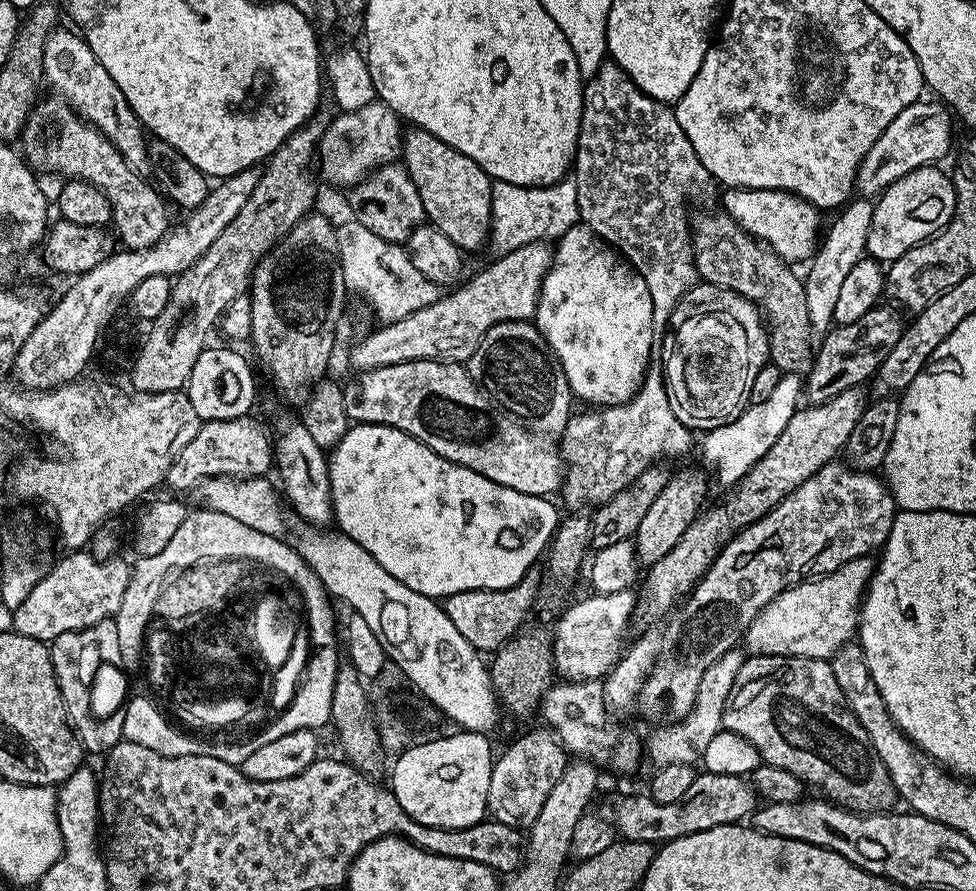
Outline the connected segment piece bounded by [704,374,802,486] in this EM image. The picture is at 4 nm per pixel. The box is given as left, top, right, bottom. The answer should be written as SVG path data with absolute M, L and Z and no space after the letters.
M796 374L781 375L778 386L774 386L766 402L749 403L735 418L713 427L707 433L709 436L704 440L704 460L716 471L716 476L722 483L728 484L727 486L739 484L741 478L763 458L766 450L774 446L778 434L786 430L786 422L790 422L802 404L802 380L794 375Z

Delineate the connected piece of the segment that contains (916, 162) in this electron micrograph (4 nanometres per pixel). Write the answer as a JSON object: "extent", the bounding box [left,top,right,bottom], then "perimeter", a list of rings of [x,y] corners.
{"extent":[858,98,953,193],"perimeter":[[[921,98],[906,106],[906,110],[902,110],[902,114],[898,114],[898,118],[894,118],[886,130],[882,130],[878,142],[874,142],[860,163],[858,188],[864,191],[861,193],[879,193],[891,181],[910,174],[914,169],[935,165],[951,150],[953,113],[947,104],[936,98],[931,99]]]}

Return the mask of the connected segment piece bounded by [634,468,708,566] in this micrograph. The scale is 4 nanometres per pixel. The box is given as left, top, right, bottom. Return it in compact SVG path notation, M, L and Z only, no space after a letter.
M688 468L685 472L676 472L664 484L664 489L656 492L654 502L650 502L650 510L646 510L646 514L642 518L642 522L638 526L634 537L634 547L639 563L644 566L651 566L660 561L663 556L668 554L670 550L674 550L674 546L682 538L682 534L689 528L692 521L698 516L702 506L700 503L704 500L704 495L708 492L708 484L704 481L704 476L694 469Z

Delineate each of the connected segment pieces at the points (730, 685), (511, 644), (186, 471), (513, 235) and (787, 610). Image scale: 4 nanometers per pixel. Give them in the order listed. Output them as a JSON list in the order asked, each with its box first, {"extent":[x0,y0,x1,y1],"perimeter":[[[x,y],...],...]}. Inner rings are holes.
[{"extent":[646,648,745,765],"perimeter":[[[735,648],[728,651],[718,662],[714,662],[699,680],[698,694],[695,698],[695,706],[691,708],[690,714],[679,721],[677,727],[672,724],[657,727],[652,730],[646,742],[646,752],[651,758],[658,762],[657,765],[666,764],[690,764],[695,765],[704,757],[706,747],[714,736],[723,729],[724,709],[731,699],[731,695],[739,681],[738,674],[745,667],[743,651]],[[675,728],[678,728],[676,731]]]},{"extent":[490,628,554,716],"perimeter":[[[540,628],[532,632],[529,630],[517,633],[511,638],[508,643],[504,644],[498,650],[498,655],[494,666],[490,668],[490,679],[495,692],[495,695],[501,700],[504,699],[504,704],[516,716],[528,716],[531,712],[535,713],[539,709],[544,693],[550,687],[550,680],[546,677],[553,673],[554,665],[552,662],[552,632],[549,629]]]},{"extent":[166,415,274,490],"perimeter":[[[246,415],[201,423],[197,437],[169,466],[166,473],[169,486],[192,490],[211,476],[267,477],[268,471],[272,472],[274,468],[274,444],[269,429],[264,429],[258,421],[252,419],[251,415]]]},{"extent":[490,179,579,253],"perimeter":[[[562,179],[551,188],[523,188],[501,180],[492,185],[490,244],[497,248],[497,253],[517,252],[527,244],[541,243],[547,232],[562,233],[573,228],[579,220],[575,179]]]},{"extent":[742,555,874,661],"perimeter":[[[871,555],[859,556],[838,570],[827,572],[811,580],[804,580],[786,589],[778,598],[774,598],[754,618],[754,622],[744,631],[742,644],[752,656],[801,656],[815,660],[831,661],[836,653],[849,647],[857,639],[860,626],[860,610],[864,593],[874,571],[874,560]]]}]

